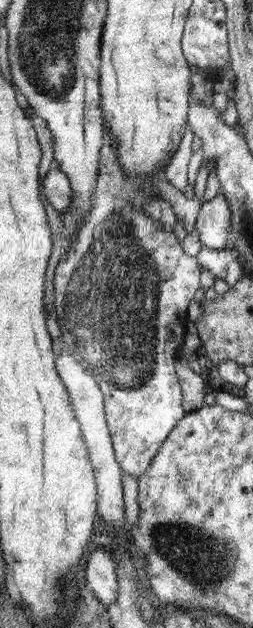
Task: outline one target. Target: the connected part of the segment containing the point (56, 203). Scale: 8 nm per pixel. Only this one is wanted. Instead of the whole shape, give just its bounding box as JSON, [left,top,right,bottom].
[43,165,74,213]

